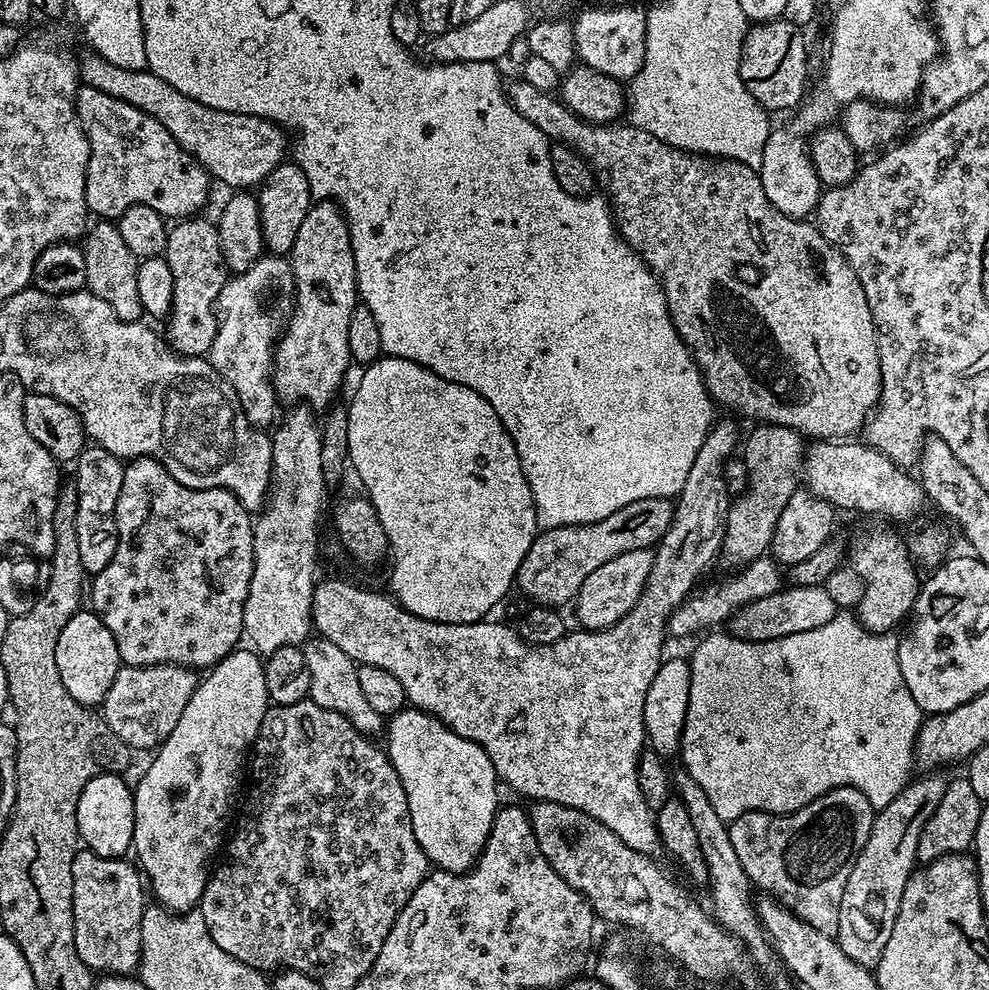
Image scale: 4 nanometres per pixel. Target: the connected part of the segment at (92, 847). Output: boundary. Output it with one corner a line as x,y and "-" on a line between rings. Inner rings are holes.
101,772
86,782
82,798
78,798
78,830
83,847
106,858
120,858
133,847
134,792
124,781
125,777
111,772

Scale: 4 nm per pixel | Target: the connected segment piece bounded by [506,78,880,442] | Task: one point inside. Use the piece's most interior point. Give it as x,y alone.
744,284

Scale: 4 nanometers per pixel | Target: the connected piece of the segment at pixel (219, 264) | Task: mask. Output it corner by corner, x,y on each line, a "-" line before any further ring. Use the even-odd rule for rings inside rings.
196,214
191,218
180,218
169,227
168,241
163,257
170,266
170,274
174,274
174,298
172,311
166,317
168,323
167,347
178,356
207,357
208,351
214,346
216,337
216,299
222,294
222,286
230,278
224,266
222,246
218,242
218,230
211,219
203,220
203,215

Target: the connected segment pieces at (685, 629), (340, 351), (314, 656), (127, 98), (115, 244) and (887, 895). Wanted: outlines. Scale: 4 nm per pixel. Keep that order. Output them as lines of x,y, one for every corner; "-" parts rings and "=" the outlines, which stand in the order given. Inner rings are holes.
761,558
743,565
733,576
720,580
717,584
705,583
699,589
698,594
693,594
672,611
668,620
667,631
676,636
692,636
695,632
703,633
705,630
712,630
715,624
722,625
728,622
737,611
755,599
764,598
766,595
774,594
782,588
782,568
771,558
-
781,580
781,582
780,582
-
704,588
704,589
703,589
-
703,628
708,628
704,629
=
330,200
313,203
306,218
302,218
298,238
294,238
290,263
296,294
292,317
288,319
283,336
274,345
272,387
275,395
280,395
284,400
306,402
307,407
313,410
324,410
336,400
336,391
343,386
344,375
350,369
352,355
346,342
346,333
350,330
350,314
354,314
358,303
352,233
348,230
348,223
344,221
344,213
340,211
339,204
=
309,638
302,645
304,666
310,674
310,690
308,695
318,706
326,710
334,710
334,714
342,714
365,736
375,737
375,732
383,733
386,728
385,717
372,709
370,701
362,694
362,686
358,683
358,665
334,642
323,638
=
95,54
80,56
78,76
87,87
102,90
110,98
122,98
130,106
138,106
146,114
158,118
166,130
189,152
213,181
221,180
228,190
252,190
264,183
264,179
278,165
285,163
284,151
289,151
290,140
285,129
273,120
258,118
250,114
238,114
212,108
202,102
194,102
186,94
174,90
168,82
162,82
153,72
147,70
126,70
106,62
106,58
=
96,222
93,228
91,225
83,237
82,247
86,258
87,291
102,298
102,302
106,302
106,306
110,306
118,318
139,321
145,311
142,298
138,298
138,261
134,254
130,254
115,223
=
920,775
924,776
909,779
890,806
873,815
870,838
866,838
866,846
862,846
862,854
858,854
854,870
850,870
850,878
846,878
846,890
842,890
836,941
846,958
852,958
858,966
869,970
876,969
882,950
886,950
886,941
890,939
902,906
902,890
906,890
906,882
918,864
916,851
920,835
934,810
938,810
942,794
946,794
948,780
945,777

